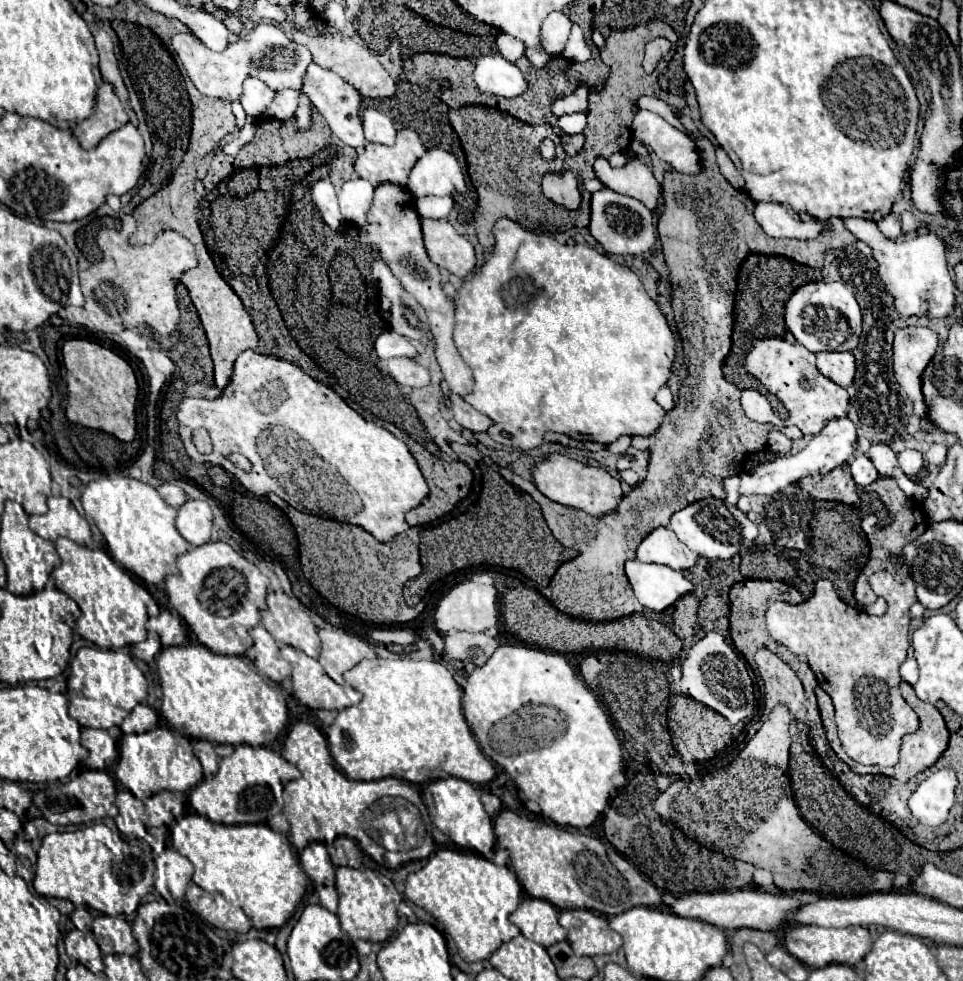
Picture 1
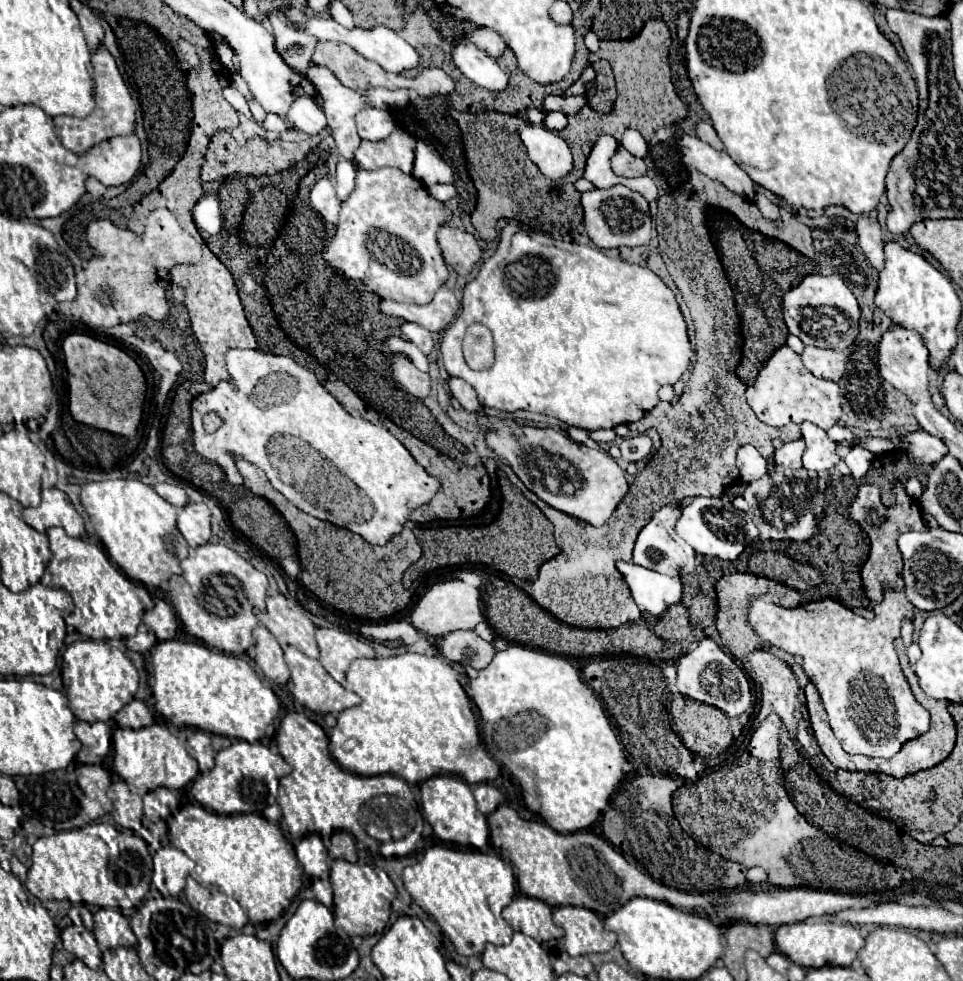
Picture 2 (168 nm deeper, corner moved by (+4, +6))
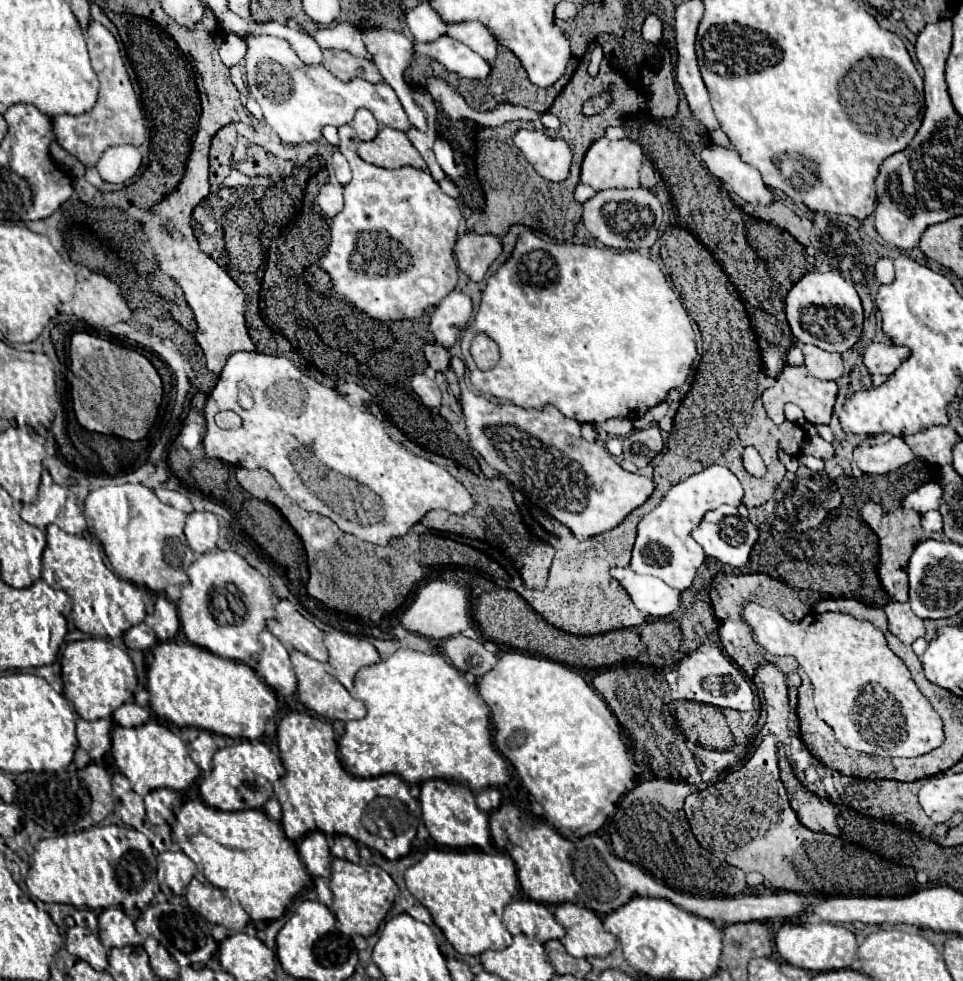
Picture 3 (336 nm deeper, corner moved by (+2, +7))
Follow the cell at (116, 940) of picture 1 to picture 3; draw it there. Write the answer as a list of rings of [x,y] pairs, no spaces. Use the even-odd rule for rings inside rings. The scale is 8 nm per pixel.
[[[104,909],[98,915],[100,931],[98,937],[104,947],[126,947],[126,945],[142,945],[144,937],[136,931],[134,921],[122,909]]]

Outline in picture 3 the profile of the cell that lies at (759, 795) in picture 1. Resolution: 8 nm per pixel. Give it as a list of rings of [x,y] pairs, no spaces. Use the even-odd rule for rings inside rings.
[[[772,735],[764,737],[756,753],[750,761],[746,761],[744,767],[730,773],[726,779],[710,785],[704,791],[692,793],[686,803],[684,811],[690,821],[692,833],[696,835],[698,843],[704,849],[710,849],[720,861],[726,861],[728,865],[734,865],[742,871],[758,871],[764,875],[764,879],[776,887],[786,889],[802,895],[814,895],[814,897],[904,897],[918,891],[916,871],[914,867],[898,867],[876,853],[868,849],[858,849],[854,843],[846,843],[840,837],[832,837],[828,833],[814,833],[806,829],[796,813],[792,811],[788,803],[786,789],[780,781],[778,773],[778,757],[776,757],[776,739]]]

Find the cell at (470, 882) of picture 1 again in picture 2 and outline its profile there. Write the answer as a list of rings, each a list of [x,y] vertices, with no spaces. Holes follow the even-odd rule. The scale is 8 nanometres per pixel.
[[[432,846],[426,850],[424,858],[414,864],[404,868],[404,886],[410,892],[410,896],[414,898],[414,902],[428,912],[430,916],[434,916],[434,920],[438,922],[438,926],[442,928],[442,932],[450,938],[450,942],[454,944],[456,952],[462,956],[480,956],[484,946],[490,944],[508,944],[512,940],[512,928],[510,924],[500,916],[502,908],[508,906],[516,894],[516,878],[514,878],[514,870],[512,864],[498,858],[498,856],[490,856],[490,854],[482,854],[476,850],[456,850],[456,848],[446,848],[446,846]]]

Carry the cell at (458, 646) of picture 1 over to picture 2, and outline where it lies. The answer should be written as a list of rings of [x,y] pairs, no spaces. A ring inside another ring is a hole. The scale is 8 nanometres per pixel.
[[[454,630],[442,638],[442,656],[450,662],[468,664],[476,670],[482,670],[490,664],[496,654],[494,646],[482,640],[474,630]]]

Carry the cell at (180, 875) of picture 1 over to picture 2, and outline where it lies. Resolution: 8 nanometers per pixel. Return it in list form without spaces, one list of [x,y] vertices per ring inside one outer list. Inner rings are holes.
[[[166,846],[153,855],[151,882],[163,896],[178,896],[192,870],[194,862],[182,850]]]

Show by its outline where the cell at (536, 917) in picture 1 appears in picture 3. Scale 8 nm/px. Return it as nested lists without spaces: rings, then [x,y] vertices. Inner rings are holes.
[[[519,884],[512,893],[510,903],[504,909],[504,925],[512,933],[510,945],[514,943],[516,935],[526,935],[530,939],[536,939],[542,943],[542,947],[550,939],[562,939],[566,931],[562,929],[560,923],[556,923],[554,914],[550,913],[548,906],[521,898],[518,891]]]

